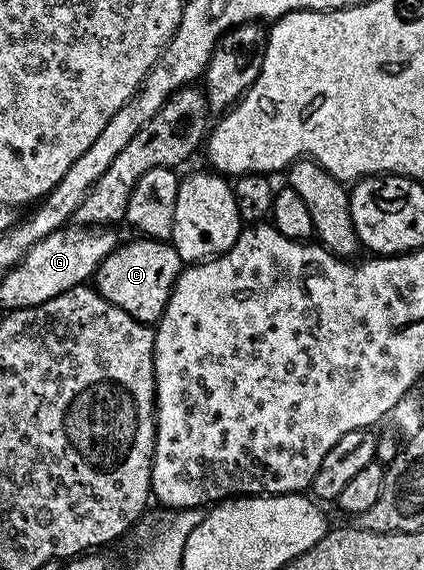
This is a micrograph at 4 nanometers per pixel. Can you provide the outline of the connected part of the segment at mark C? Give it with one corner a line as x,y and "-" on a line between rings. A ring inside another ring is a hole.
135,239
116,244
115,250
97,267
93,288
109,303
121,307
133,319
144,323
158,322
169,303
169,295
179,278
185,262
179,258
170,241

